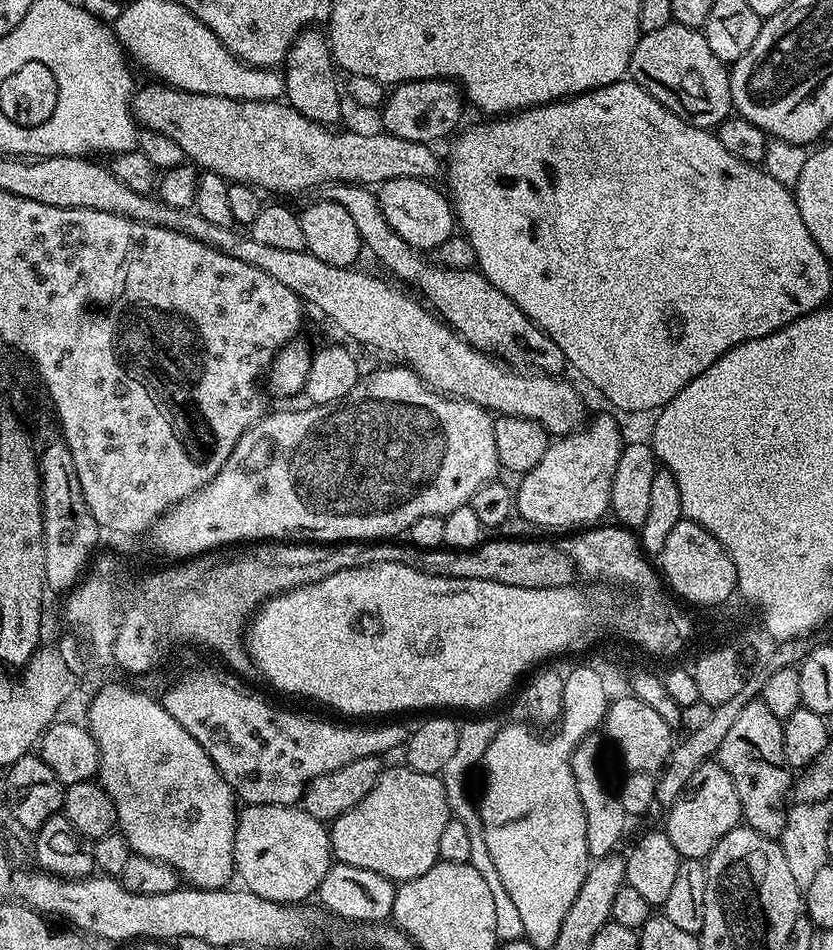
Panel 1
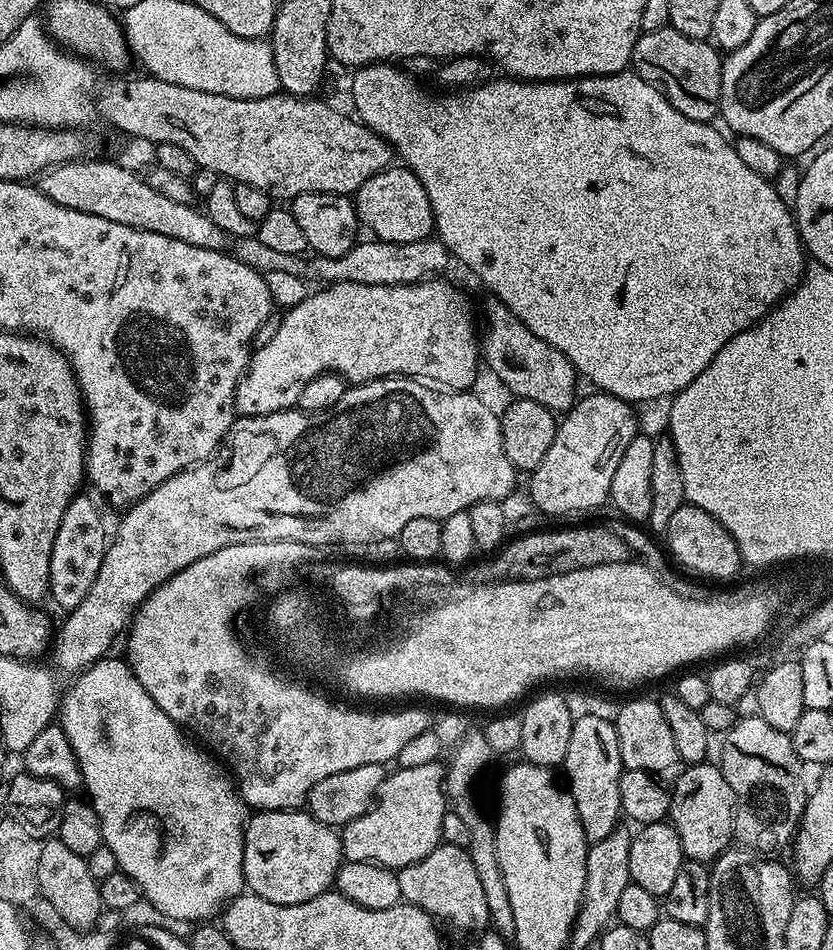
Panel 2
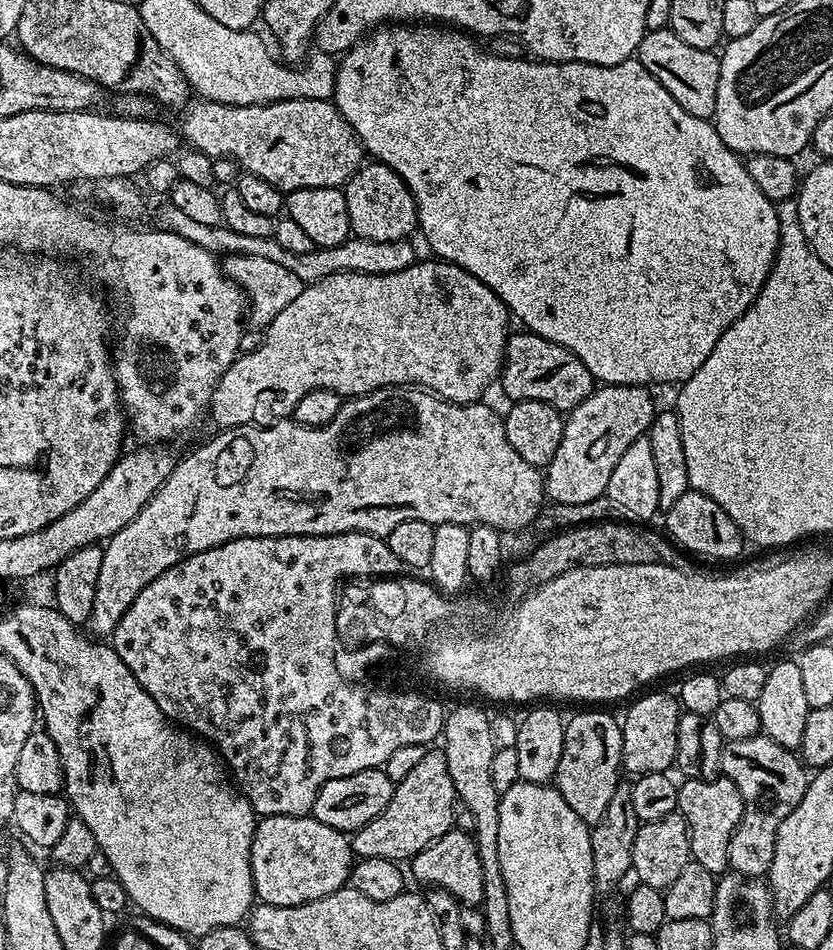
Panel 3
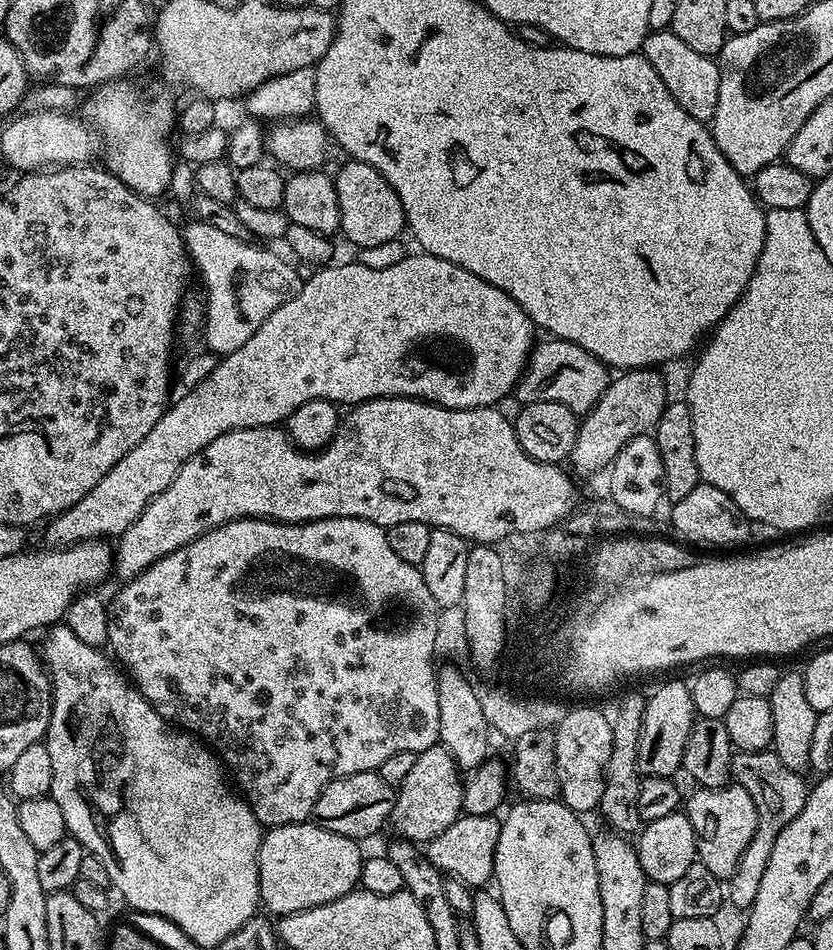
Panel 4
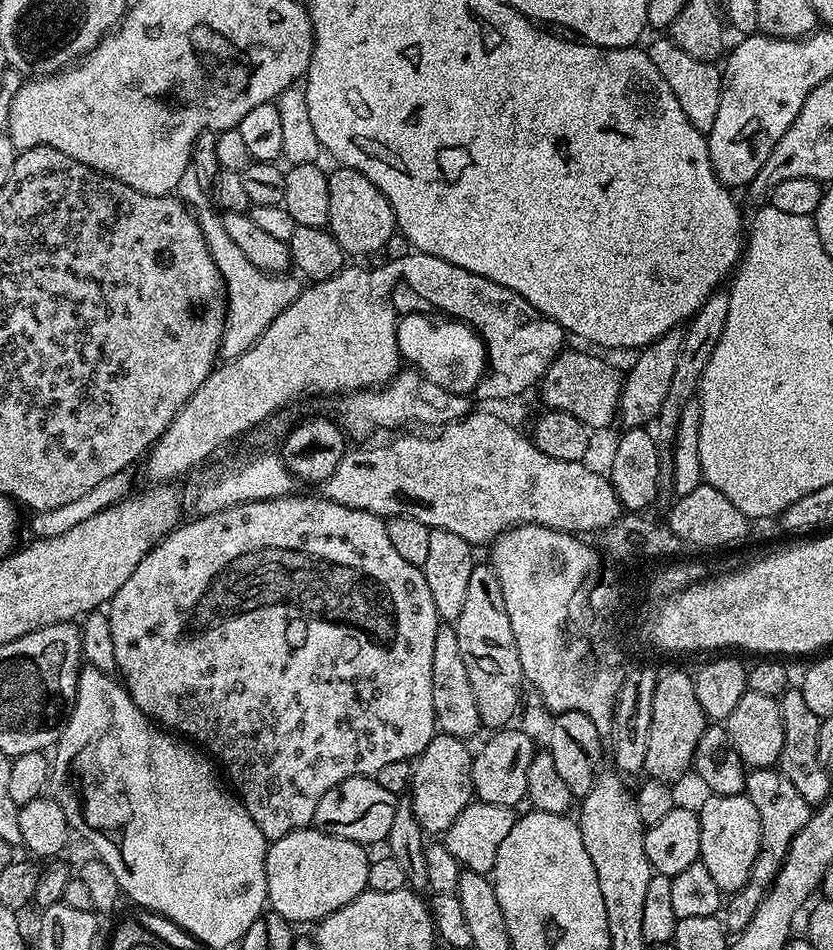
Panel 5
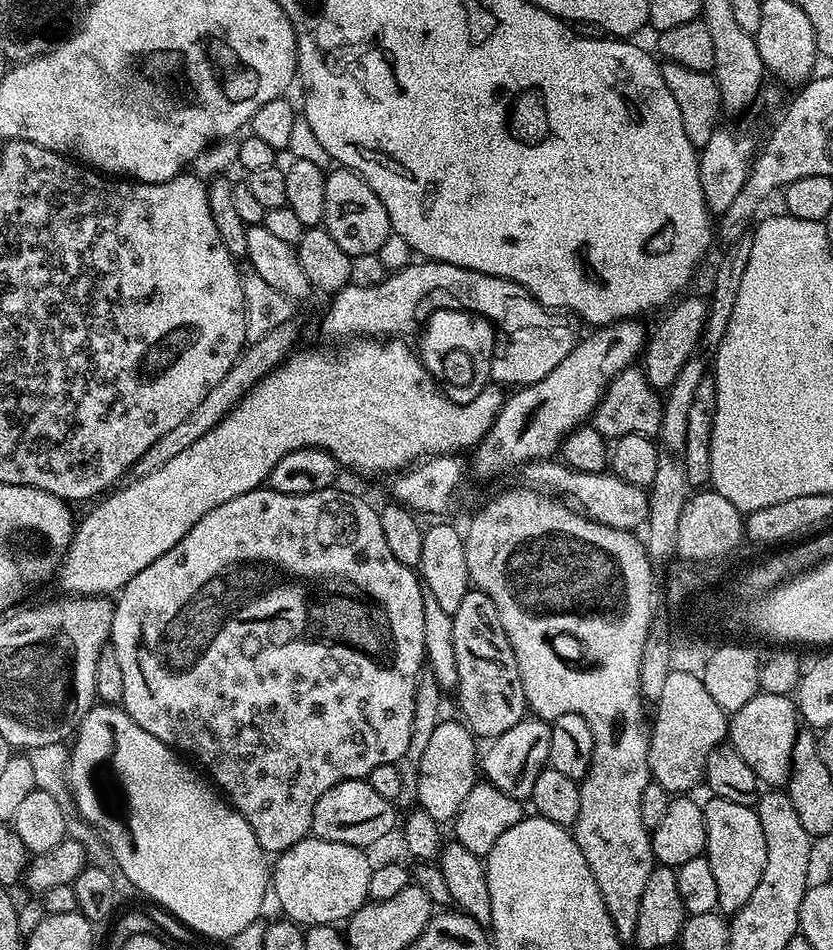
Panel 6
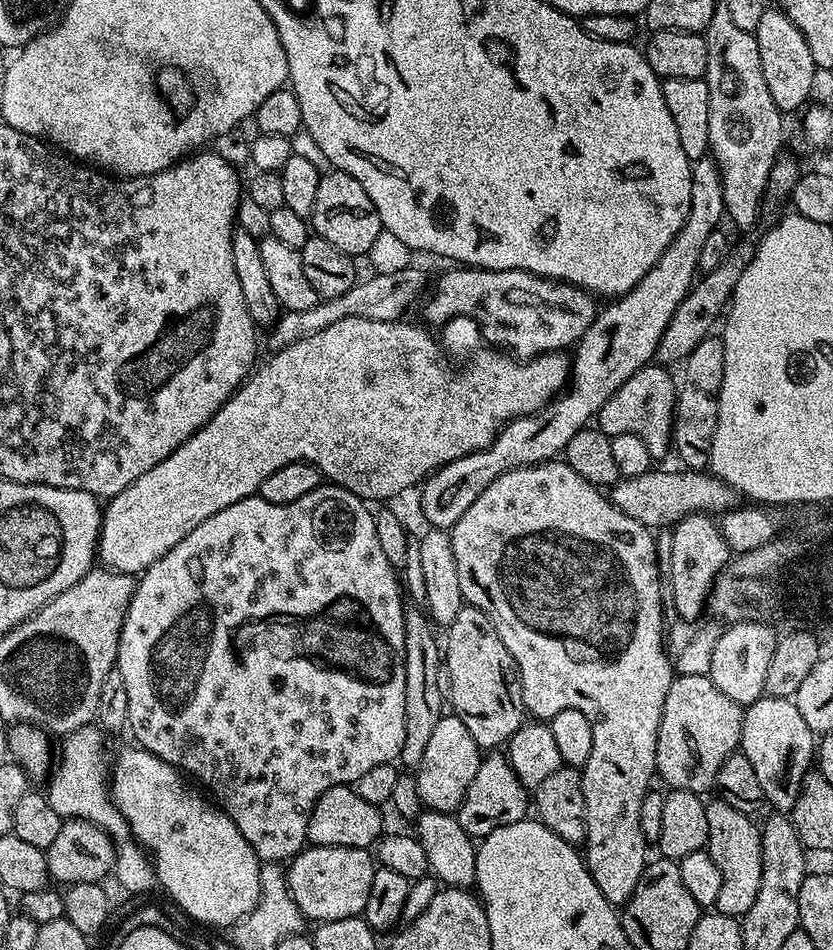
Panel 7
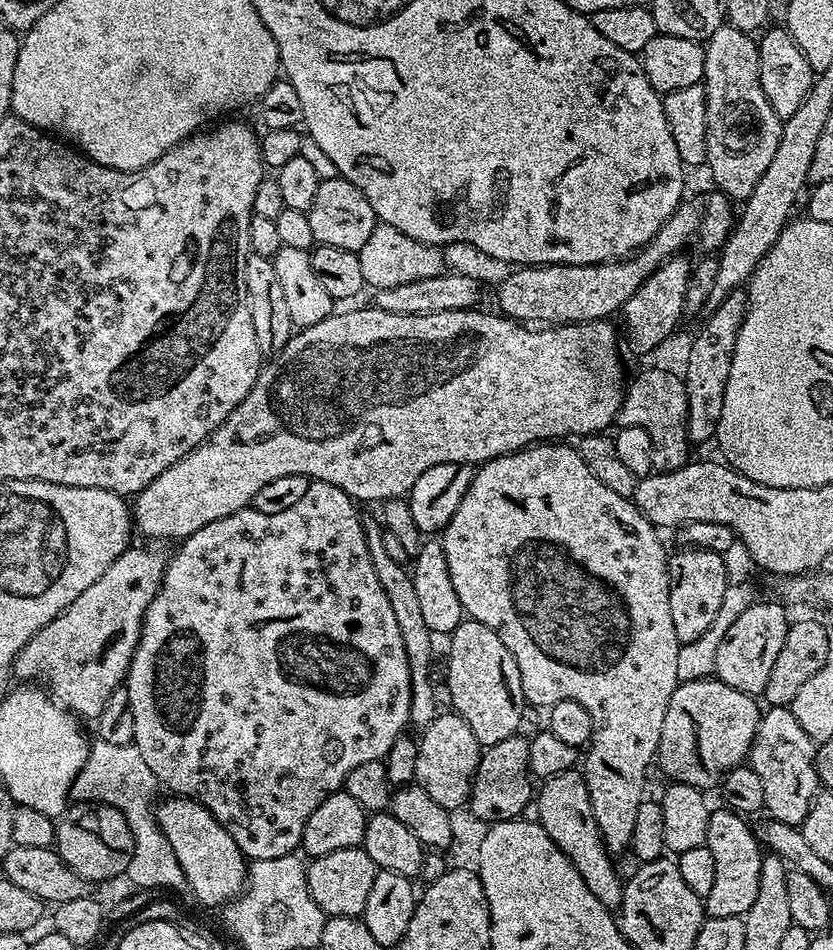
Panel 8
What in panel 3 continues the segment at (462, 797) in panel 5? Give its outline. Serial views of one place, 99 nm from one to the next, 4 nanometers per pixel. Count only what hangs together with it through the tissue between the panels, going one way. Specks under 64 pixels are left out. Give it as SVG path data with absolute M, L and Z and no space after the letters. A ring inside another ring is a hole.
M425 751L422 762L396 784L386 810L378 814L366 826L351 833L352 851L359 858L390 858L397 862L411 861L430 842L442 838L442 834L453 831L452 813L456 811L458 797L454 782L450 782L450 770L446 766L443 751Z

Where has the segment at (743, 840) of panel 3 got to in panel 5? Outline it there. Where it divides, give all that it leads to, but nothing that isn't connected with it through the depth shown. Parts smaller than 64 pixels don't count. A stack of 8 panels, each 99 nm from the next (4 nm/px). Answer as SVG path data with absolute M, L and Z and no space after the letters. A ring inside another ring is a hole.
M775 767L751 769L744 778L744 792L758 809L758 818L762 822L762 838L758 856L754 858L754 866L750 870L750 878L746 886L731 893L729 900L732 901L729 904L727 901L722 912L724 926L732 934L739 934L750 922L750 918L754 918L754 910L758 910L762 898L771 888L786 858L790 842L794 842L798 830L806 826L806 822L812 817L814 811L813 805L808 804L806 798L798 794L798 790L794 790L794 782L790 782L790 778L783 776Z

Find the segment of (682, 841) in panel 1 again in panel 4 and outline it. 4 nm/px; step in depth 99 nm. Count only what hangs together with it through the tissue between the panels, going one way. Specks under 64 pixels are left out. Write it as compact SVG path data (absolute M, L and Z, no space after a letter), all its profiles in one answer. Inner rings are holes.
M735 782L721 788L697 787L695 791L689 796L687 793L686 811L690 826L694 826L696 859L710 870L710 874L714 874L714 878L727 882L734 870L738 870L738 862L742 862L742 854L746 854L746 846L750 846L750 838L754 838L754 830L758 826L754 798L750 798L745 788Z

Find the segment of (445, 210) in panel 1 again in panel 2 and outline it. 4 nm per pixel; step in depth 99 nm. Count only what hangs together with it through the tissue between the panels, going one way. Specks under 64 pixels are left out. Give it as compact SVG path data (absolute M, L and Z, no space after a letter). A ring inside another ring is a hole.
M389 166L384 168L374 178L362 182L362 186L354 194L356 217L365 229L369 228L371 235L386 242L422 242L433 235L436 223L430 206L430 198L426 194L426 186L418 182L418 178L409 168Z

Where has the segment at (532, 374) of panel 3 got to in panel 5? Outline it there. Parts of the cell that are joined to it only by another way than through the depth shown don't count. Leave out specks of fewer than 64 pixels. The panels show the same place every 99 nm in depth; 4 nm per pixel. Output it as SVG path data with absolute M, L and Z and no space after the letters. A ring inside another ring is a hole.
M560 351L546 370L546 374L540 379L538 393L540 392L540 400L544 403L543 407L553 412L574 414L574 418L578 418L578 422L582 422L589 430L610 427L612 420L614 424L617 419L620 410L620 395L624 389L625 373L619 372L612 364L603 364L598 357L591 356L588 352L568 351Z

